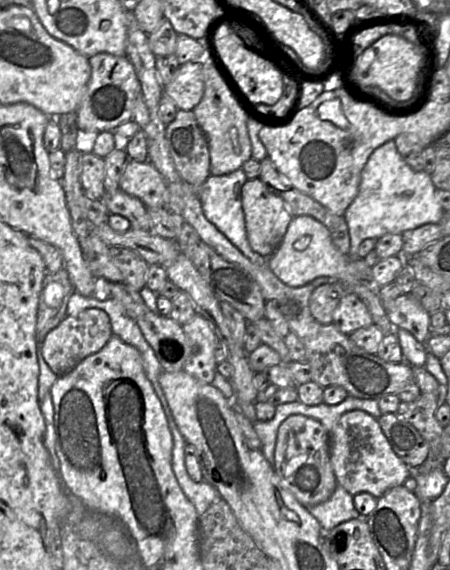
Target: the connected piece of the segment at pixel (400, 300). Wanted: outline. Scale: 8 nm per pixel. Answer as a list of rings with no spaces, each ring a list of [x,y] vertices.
[[[402,294],[382,302],[394,327],[410,332],[419,342],[429,339],[431,314],[413,295]]]

